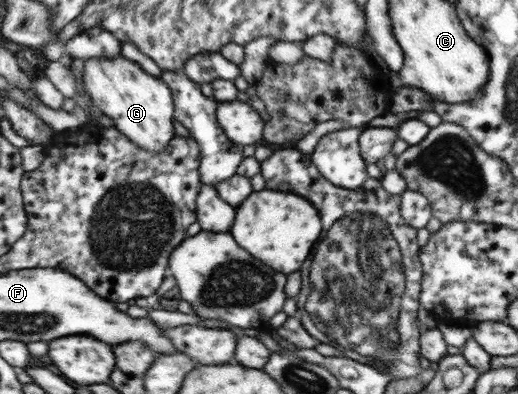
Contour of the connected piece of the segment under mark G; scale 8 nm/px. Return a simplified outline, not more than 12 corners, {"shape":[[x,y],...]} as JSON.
{"shape":[[123,55],[71,68],[143,149],[178,136],[174,90]]}

